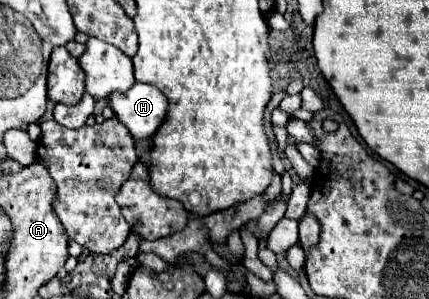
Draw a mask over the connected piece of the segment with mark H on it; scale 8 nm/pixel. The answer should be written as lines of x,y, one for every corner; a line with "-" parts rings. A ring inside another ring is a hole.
134,83
126,93
112,93
108,101
134,139
152,137
168,113
168,99
158,87
148,83

